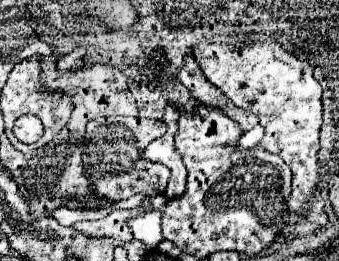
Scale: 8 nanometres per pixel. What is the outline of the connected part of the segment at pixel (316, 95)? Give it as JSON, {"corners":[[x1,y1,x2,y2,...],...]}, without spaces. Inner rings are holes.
{"corners":[[278,36,278,40,268,40,268,42,254,42,254,44,244,44,240,48,230,46,230,44,218,44,218,42,200,42,196,46,196,62,198,66,204,70,206,78,218,86,238,108,244,108,252,114,258,116,258,112,266,112,266,134,264,138,258,142,260,148,278,154,292,170,292,194,288,200,288,206,292,212,306,212,306,202,310,198,310,194,316,188,318,182,318,134,320,134,320,126,322,126,322,88,320,84,314,80,312,76,312,66,308,66,306,62,298,60,292,52,290,52,290,40,286,40,286,36],[274,126,282,126,282,138,280,132,274,132]]}

